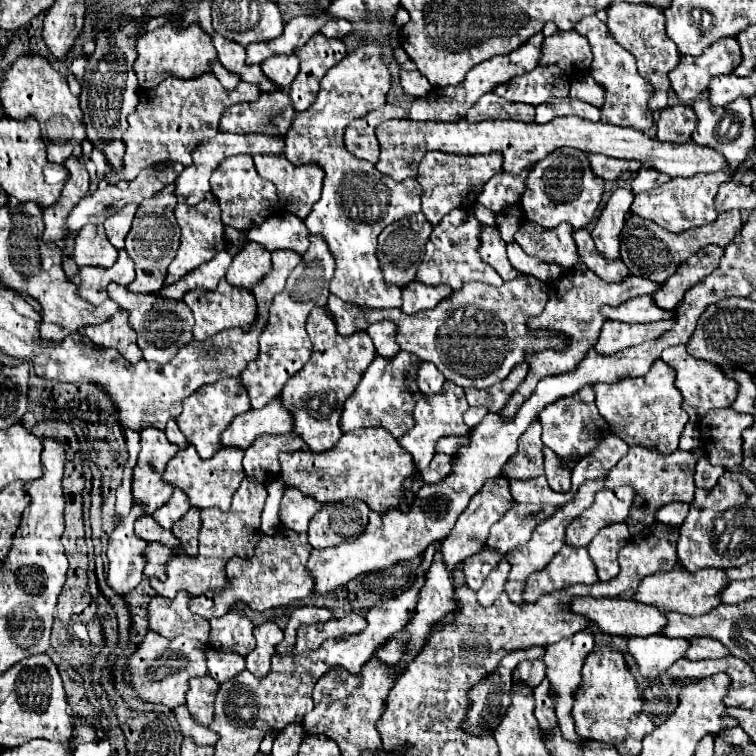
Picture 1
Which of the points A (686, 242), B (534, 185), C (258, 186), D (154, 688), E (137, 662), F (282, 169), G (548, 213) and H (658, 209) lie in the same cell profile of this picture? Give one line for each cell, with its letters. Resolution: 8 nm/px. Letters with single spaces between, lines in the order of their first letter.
A
B G
C
D E
F
H

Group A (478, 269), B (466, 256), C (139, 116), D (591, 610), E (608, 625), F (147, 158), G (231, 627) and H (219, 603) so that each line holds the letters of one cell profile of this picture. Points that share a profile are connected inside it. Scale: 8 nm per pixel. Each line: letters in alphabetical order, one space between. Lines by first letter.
A B
C F
D E
G
H

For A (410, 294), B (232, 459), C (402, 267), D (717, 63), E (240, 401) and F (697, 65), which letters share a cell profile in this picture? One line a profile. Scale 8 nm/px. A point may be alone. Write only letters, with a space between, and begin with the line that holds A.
A
B
C
D F
E

